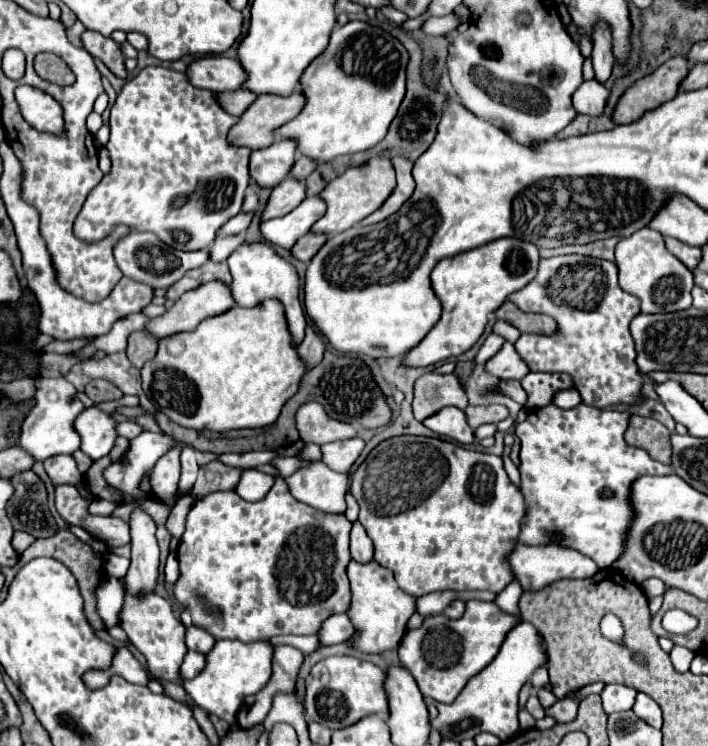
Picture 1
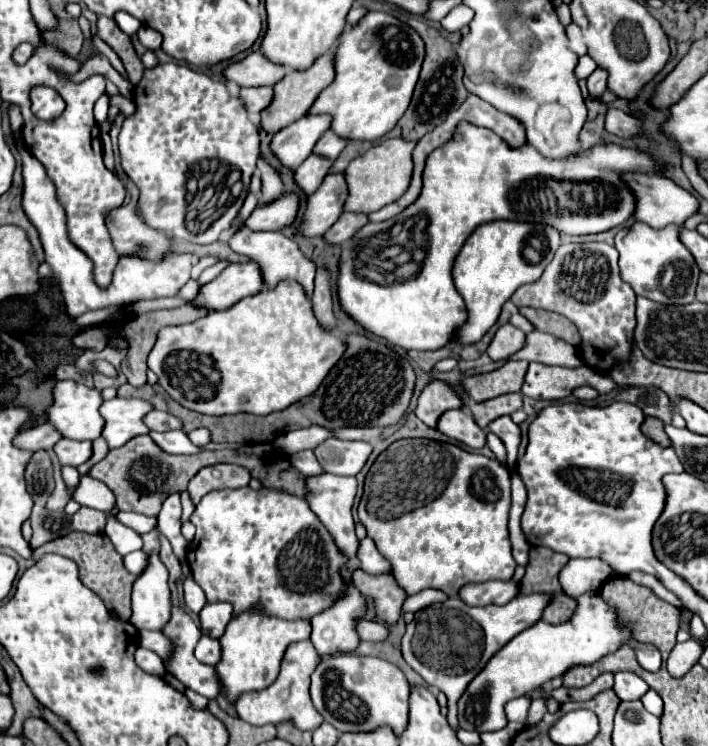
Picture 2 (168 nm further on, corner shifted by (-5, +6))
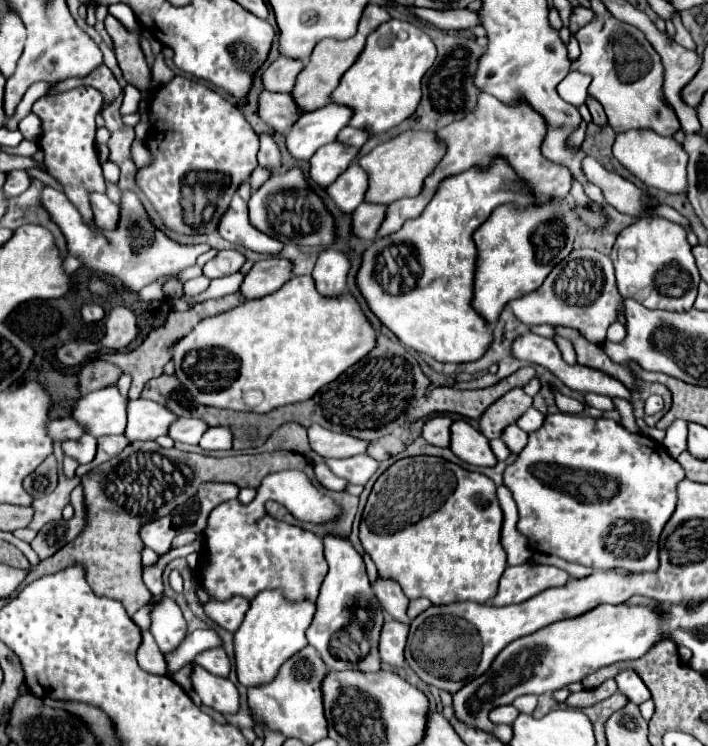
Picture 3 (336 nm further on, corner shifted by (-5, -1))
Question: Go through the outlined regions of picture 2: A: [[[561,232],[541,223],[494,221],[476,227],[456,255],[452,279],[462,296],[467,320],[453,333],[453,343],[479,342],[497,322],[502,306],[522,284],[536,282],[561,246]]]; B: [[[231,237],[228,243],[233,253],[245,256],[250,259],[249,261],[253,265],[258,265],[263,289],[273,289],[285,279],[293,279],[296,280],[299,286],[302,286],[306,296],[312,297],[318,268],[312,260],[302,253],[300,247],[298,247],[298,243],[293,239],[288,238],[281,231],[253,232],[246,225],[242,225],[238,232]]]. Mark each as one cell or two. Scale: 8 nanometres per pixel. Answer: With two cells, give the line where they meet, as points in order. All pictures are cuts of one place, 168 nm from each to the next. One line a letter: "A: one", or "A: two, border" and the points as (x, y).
A: one
B: one

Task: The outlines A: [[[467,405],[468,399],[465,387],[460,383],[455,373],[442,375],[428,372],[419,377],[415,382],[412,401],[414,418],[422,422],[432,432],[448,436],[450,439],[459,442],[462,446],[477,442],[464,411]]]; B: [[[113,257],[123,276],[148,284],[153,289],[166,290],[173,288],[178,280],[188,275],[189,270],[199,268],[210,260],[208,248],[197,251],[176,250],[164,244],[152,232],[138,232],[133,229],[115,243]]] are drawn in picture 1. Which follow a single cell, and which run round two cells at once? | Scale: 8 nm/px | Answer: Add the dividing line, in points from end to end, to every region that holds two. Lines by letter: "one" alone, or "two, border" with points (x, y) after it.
A: two, border (463, 411), (458, 407), (443, 407), (429, 415), (423, 422)
B: one

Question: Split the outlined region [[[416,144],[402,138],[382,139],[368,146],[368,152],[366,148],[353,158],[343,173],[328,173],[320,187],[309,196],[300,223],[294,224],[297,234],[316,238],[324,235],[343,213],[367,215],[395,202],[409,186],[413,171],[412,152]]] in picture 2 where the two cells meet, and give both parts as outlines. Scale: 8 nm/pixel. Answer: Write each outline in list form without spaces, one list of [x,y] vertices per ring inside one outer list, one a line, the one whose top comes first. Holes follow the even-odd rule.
[[[402,138],[382,139],[368,146],[370,150],[362,151],[353,158],[343,176],[347,185],[347,198],[343,213],[367,215],[380,210],[383,206],[395,202],[407,190],[413,171],[412,152],[416,142]]]
[[[343,173],[324,177],[320,187],[308,198],[300,223],[294,224],[298,235],[306,238],[322,236],[343,214],[347,185]]]

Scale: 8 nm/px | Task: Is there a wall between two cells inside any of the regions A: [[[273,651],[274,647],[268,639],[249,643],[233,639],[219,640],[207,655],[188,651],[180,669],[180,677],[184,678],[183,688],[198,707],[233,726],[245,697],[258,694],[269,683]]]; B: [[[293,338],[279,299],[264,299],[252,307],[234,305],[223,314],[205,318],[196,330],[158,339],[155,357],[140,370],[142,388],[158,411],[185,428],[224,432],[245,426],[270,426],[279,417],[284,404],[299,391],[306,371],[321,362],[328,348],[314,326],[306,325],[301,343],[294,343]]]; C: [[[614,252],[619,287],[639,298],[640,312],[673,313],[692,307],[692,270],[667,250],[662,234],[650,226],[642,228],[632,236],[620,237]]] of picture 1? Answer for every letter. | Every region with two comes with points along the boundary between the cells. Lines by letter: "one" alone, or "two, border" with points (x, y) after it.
A: two, border (206, 655), (204, 667), (200, 672), (193, 677), (184, 679)
B: two, border (298, 343), (298, 355), (308, 368)
C: one

